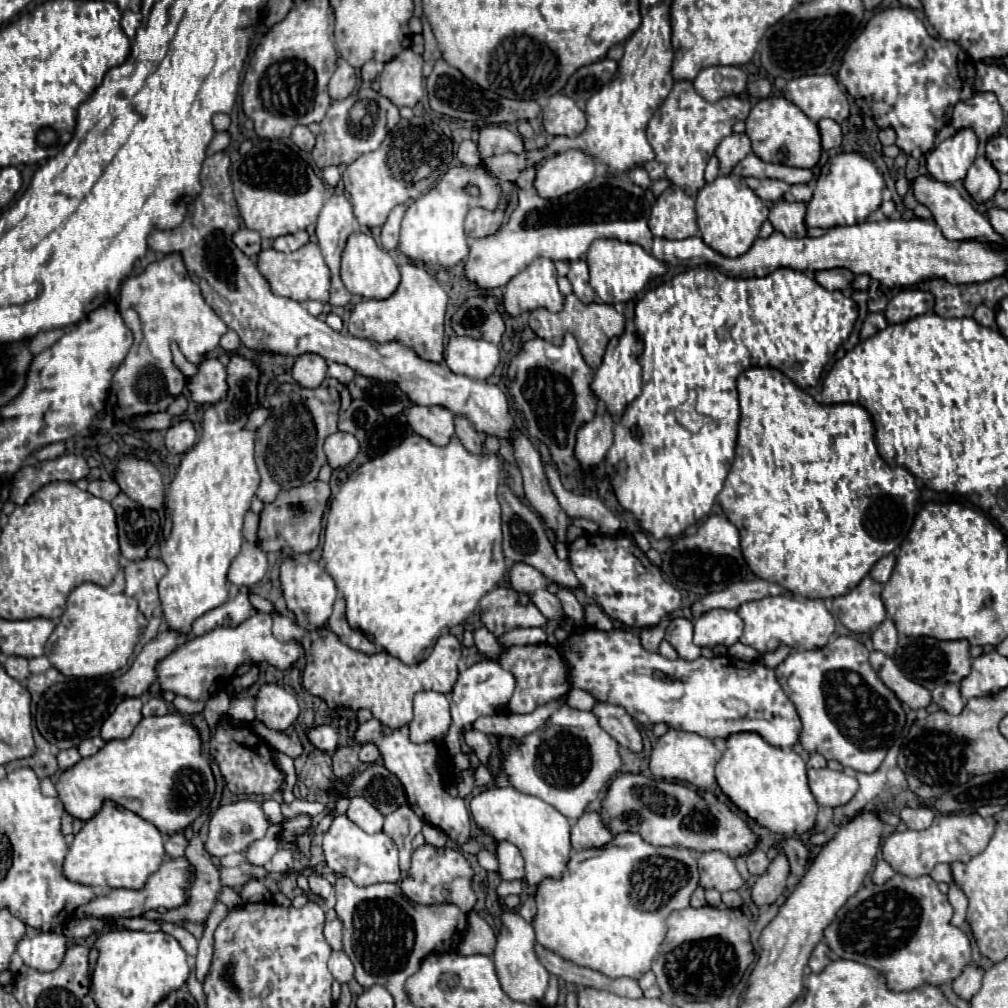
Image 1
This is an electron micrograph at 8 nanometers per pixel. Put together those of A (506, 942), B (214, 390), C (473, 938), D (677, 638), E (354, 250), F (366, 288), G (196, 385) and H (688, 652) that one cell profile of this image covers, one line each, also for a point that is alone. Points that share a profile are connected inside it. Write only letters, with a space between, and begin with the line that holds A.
A
B G
C
D H
E F

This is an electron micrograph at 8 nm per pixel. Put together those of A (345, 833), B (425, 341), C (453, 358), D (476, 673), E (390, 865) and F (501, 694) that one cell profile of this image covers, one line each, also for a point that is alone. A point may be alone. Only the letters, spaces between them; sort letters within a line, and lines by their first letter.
A E
B
C
D F

